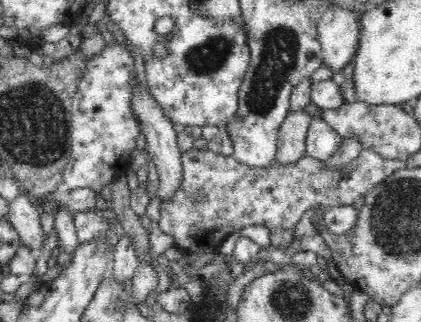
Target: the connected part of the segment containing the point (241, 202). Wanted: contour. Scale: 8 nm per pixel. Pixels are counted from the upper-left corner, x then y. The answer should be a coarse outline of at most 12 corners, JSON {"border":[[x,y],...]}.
{"border":[[361,150],[249,168],[182,151],[157,225],[183,256],[245,227],[297,231],[405,167]]}

